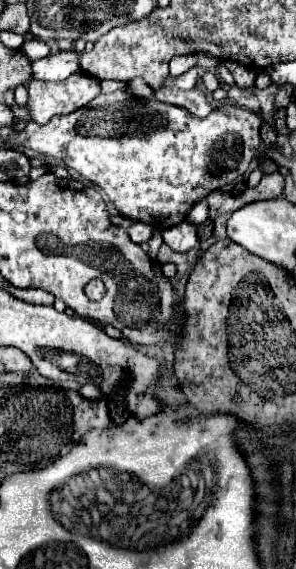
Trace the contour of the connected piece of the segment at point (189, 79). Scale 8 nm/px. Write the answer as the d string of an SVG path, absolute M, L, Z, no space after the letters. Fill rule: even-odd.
M190 69L188 73L184 73L184 75L180 75L180 77L168 77L160 87L164 89L164 87L178 87L178 89L194 89L194 85L196 85L196 77L198 77L198 73L196 73L196 69Z

